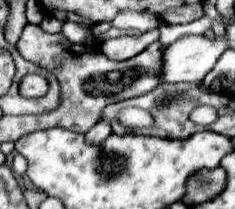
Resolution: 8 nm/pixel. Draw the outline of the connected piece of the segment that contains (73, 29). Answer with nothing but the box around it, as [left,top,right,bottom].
[63,21,87,43]

